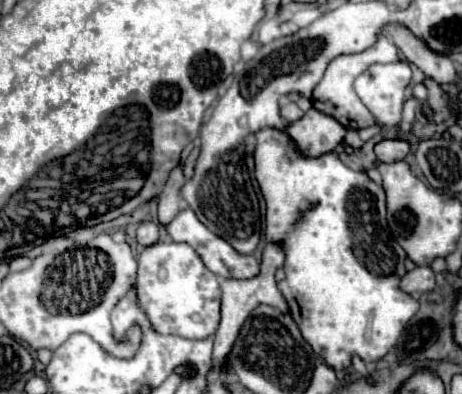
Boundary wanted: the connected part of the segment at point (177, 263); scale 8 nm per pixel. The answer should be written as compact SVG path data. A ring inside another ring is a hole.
M155 243L139 255L137 275L139 303L149 315L153 329L161 335L205 339L219 325L219 277L213 275L187 243Z

